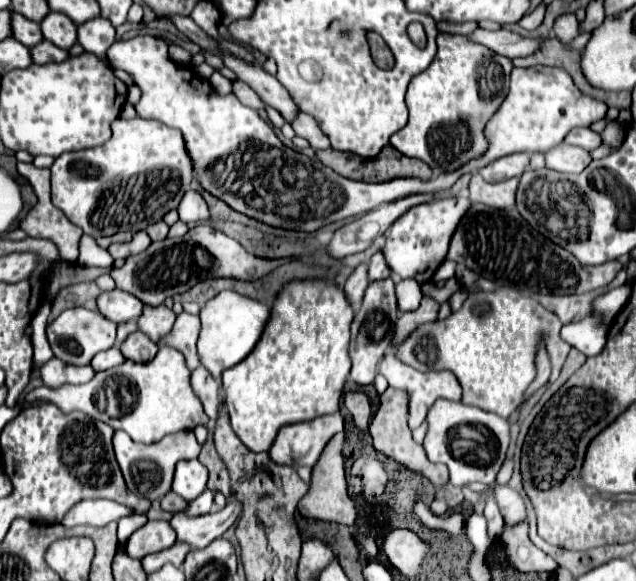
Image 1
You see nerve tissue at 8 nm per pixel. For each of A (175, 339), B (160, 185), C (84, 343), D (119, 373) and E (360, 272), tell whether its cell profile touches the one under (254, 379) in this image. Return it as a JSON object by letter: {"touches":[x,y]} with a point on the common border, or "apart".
{"A":"apart","B":"apart","C":"apart","D":"apart","E":{"touches":[347,300]}}

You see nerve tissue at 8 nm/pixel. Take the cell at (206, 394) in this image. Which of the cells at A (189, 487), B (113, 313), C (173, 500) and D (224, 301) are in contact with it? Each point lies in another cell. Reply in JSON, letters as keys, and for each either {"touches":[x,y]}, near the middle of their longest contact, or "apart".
{"A":"apart","B":"apart","C":"apart","D":{"touches":[210,372]}}

